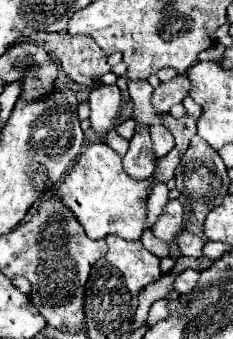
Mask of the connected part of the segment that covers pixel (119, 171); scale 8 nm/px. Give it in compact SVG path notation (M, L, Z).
M95 143L87 147L77 165L67 173L65 181L57 187L57 195L63 203L75 213L79 223L83 225L87 237L101 239L109 233L117 233L123 239L139 241L145 231L147 219L147 197L151 189L151 179L129 179L125 169L121 167L121 155L117 155L111 147L103 143Z

